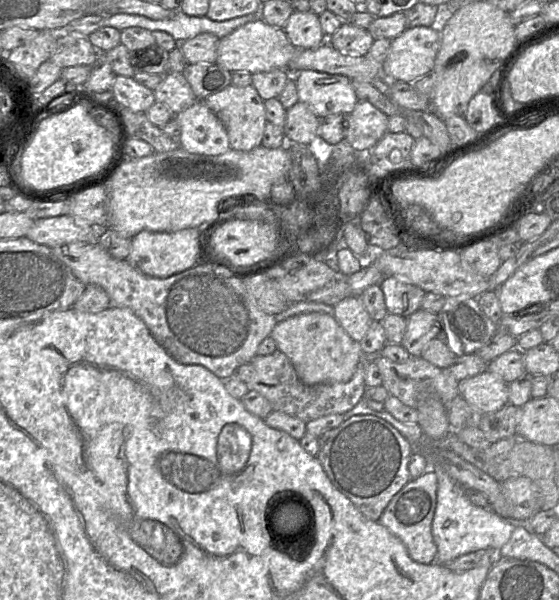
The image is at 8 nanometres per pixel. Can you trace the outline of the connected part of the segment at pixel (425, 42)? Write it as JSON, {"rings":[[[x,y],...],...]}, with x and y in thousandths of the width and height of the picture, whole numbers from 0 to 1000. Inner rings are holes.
{"rings":[[[730,45],[699,67],[696,88],[685,103],[685,122],[692,133],[737,138],[769,122],[785,82],[784,45]]]}

